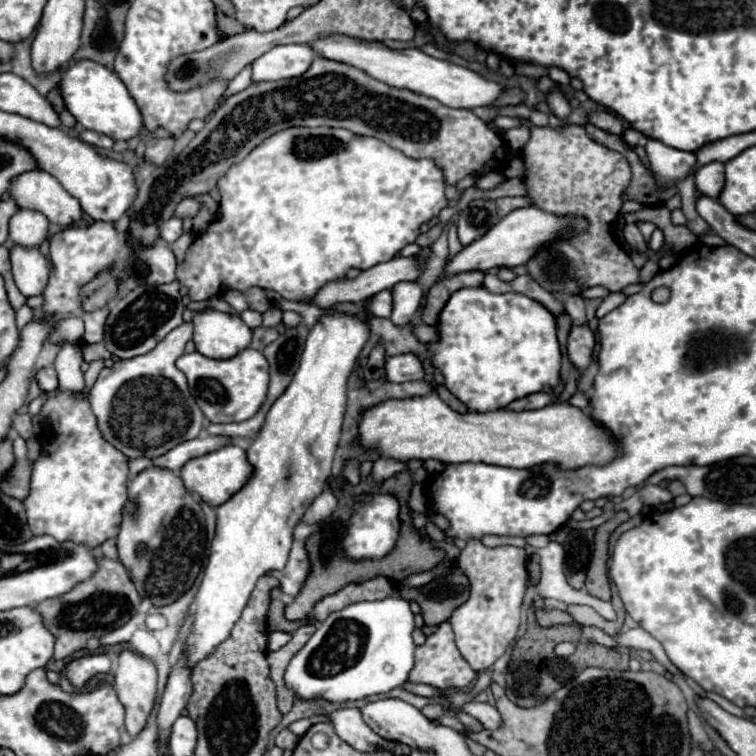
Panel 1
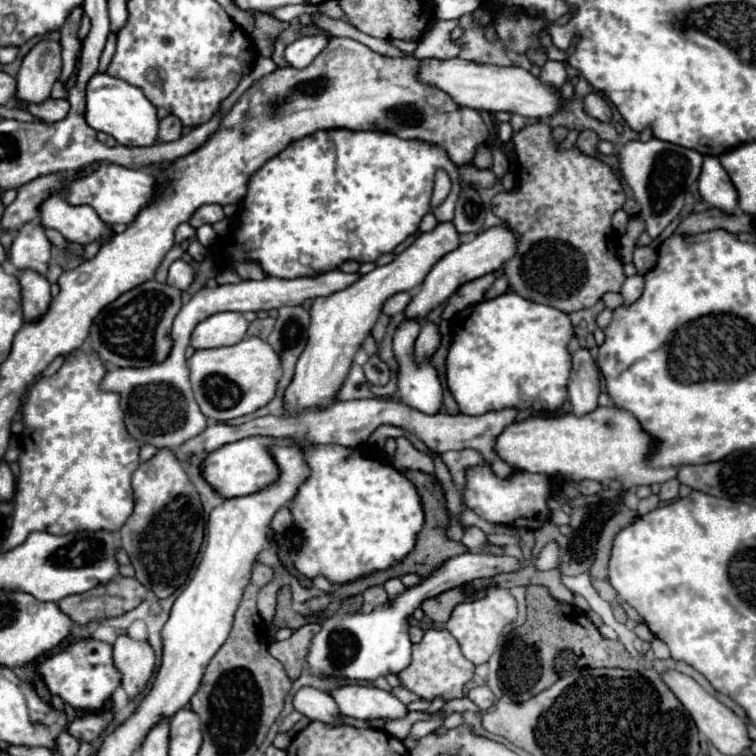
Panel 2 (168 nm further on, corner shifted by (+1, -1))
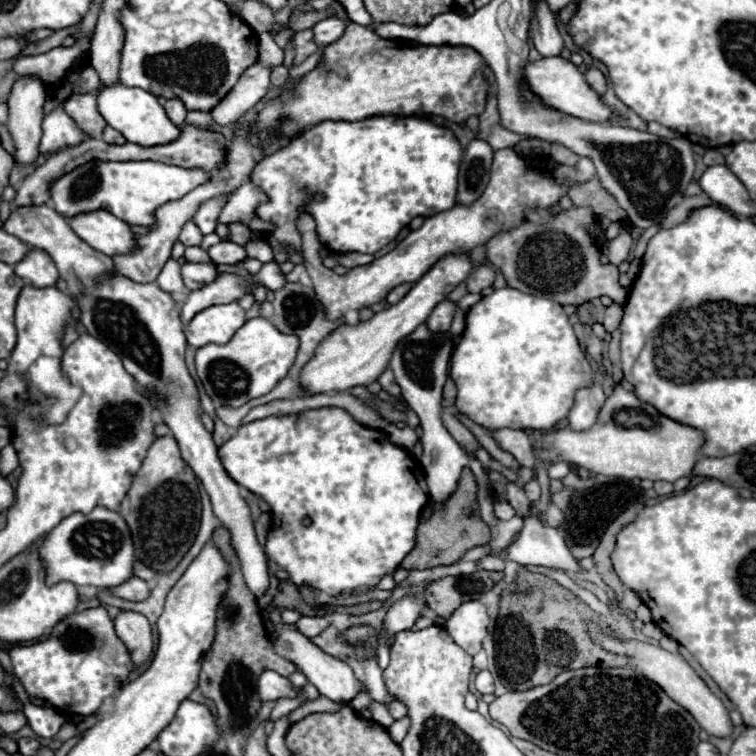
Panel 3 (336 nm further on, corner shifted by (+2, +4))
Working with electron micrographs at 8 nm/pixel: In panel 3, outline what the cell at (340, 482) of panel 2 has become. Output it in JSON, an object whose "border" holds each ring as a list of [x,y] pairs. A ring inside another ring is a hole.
{"border":[[[319,408],[319,410],[307,410],[301,416],[293,414],[293,416],[267,416],[263,420],[255,420],[249,424],[243,424],[237,434],[233,438],[229,438],[221,448],[219,448],[219,458],[223,462],[223,468],[227,470],[227,474],[245,490],[261,496],[269,506],[271,506],[271,516],[273,516],[273,524],[267,536],[267,544],[265,544],[265,552],[267,556],[271,556],[279,568],[283,568],[285,572],[289,572],[291,582],[295,586],[311,586],[317,588],[325,594],[337,596],[343,590],[357,590],[357,588],[373,588],[385,574],[393,574],[397,570],[397,566],[401,564],[401,560],[413,550],[415,546],[415,530],[419,524],[419,514],[423,510],[423,506],[429,502],[429,488],[425,482],[425,474],[421,464],[405,450],[399,448],[395,444],[391,444],[385,438],[385,432],[381,430],[371,430],[365,428],[361,424],[357,424],[349,412],[345,412],[343,408]],[[309,518],[311,522],[305,524],[303,520]]]}

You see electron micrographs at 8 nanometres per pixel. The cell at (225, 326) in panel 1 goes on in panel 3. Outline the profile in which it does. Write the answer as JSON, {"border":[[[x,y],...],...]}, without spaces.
{"border":[[[221,304],[211,306],[203,312],[199,312],[187,326],[185,336],[187,342],[195,348],[201,348],[209,342],[213,344],[225,344],[231,340],[231,336],[247,322],[243,308],[235,304]]]}

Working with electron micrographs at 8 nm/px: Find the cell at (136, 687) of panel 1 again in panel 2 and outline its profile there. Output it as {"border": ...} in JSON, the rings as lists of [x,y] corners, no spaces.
{"border":[[[118,635],[114,643],[114,665],[122,673],[122,687],[128,697],[136,697],[154,671],[154,649],[148,641],[136,641],[130,635]]]}

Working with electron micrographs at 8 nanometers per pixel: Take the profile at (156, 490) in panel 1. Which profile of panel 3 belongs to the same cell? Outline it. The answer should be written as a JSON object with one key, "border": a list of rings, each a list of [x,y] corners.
{"border":[[[173,436],[157,438],[151,444],[139,472],[135,474],[131,490],[121,502],[119,514],[131,530],[137,560],[159,574],[167,574],[177,568],[199,532],[201,498],[197,478],[181,460],[179,446]]]}

